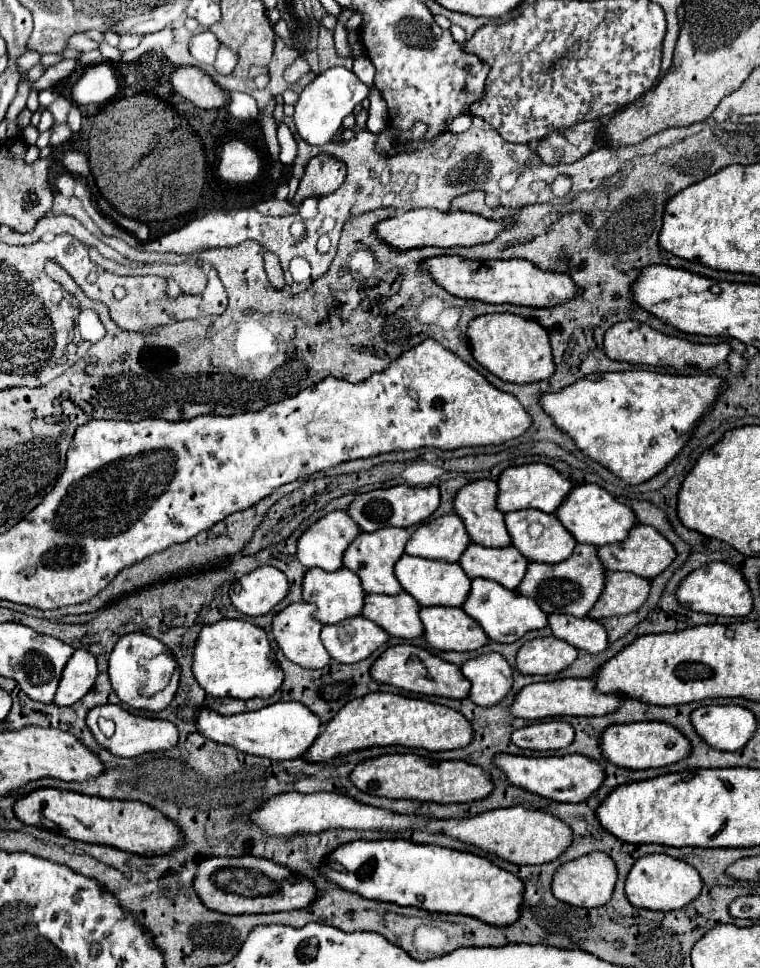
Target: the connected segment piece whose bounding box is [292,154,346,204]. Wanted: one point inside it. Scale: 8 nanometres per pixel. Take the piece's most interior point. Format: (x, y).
(324, 173)

